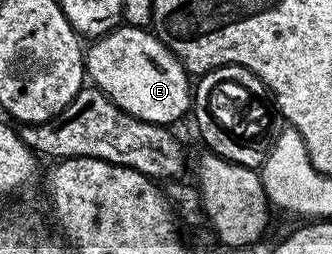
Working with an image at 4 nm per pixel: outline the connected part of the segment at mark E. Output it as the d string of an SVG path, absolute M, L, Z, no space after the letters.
M119 25L114 30L101 35L85 48L84 66L89 82L102 90L120 109L134 118L144 122L174 125L182 114L189 112L192 107L192 79L182 60L177 59L168 48L158 40L157 35L145 27L127 27Z

